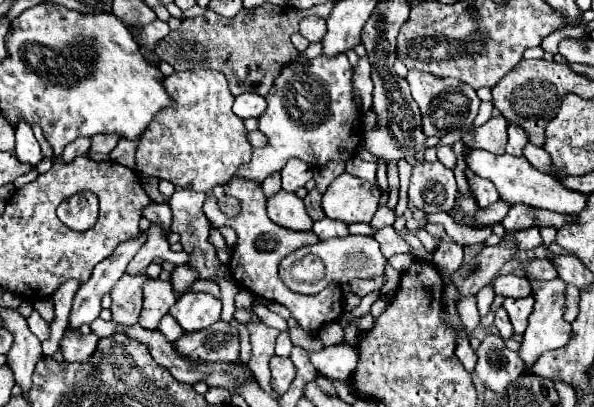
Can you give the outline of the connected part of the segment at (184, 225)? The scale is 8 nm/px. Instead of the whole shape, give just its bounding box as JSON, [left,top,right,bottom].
[170,191,228,279]

